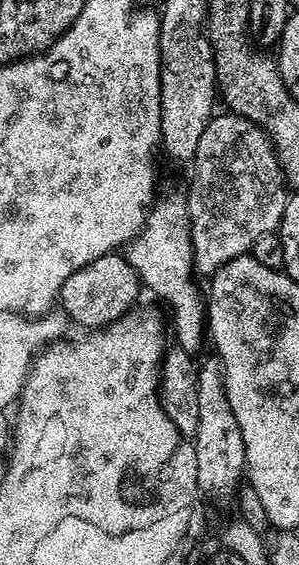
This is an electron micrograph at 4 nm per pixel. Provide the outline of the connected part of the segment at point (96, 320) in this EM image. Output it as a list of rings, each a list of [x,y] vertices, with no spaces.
[[[124,253],[104,254],[83,268],[71,272],[67,280],[63,280],[59,295],[59,306],[73,322],[85,328],[109,326],[122,315],[128,313],[137,303],[137,293],[142,293],[143,283],[137,270],[125,258]]]

